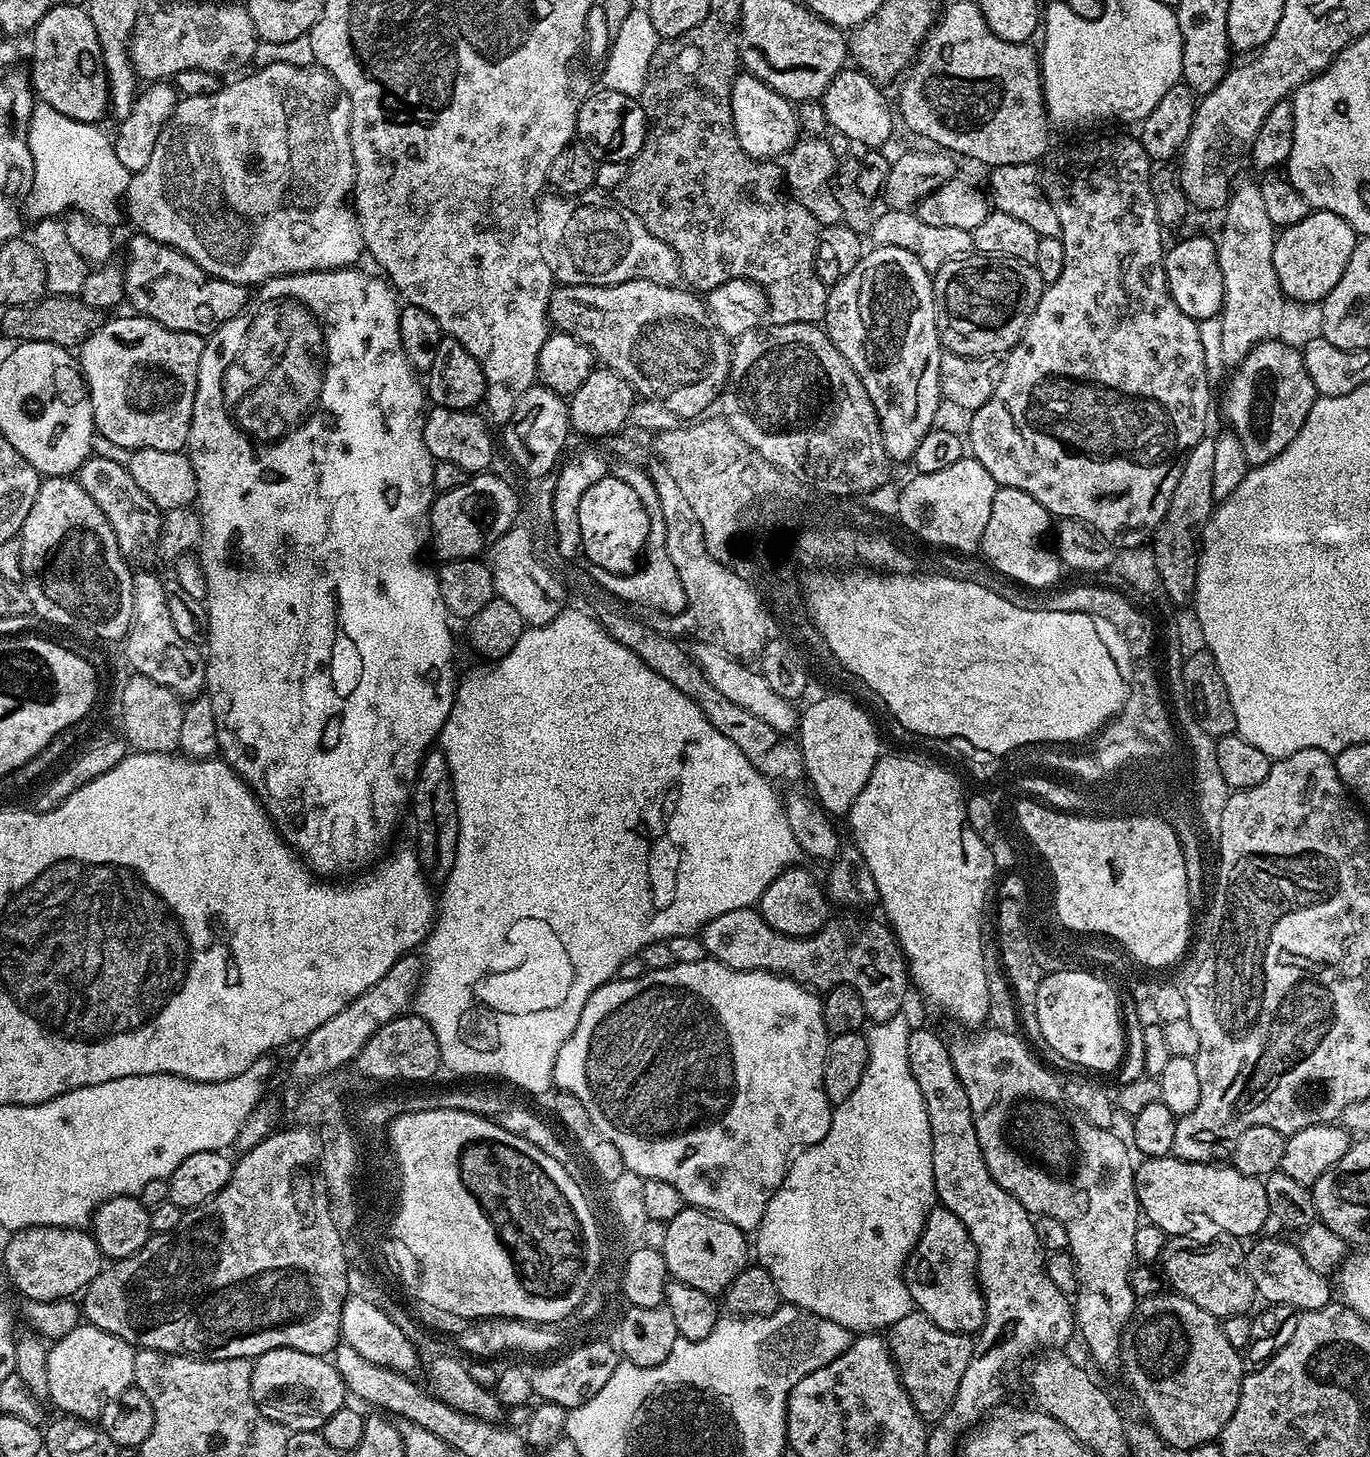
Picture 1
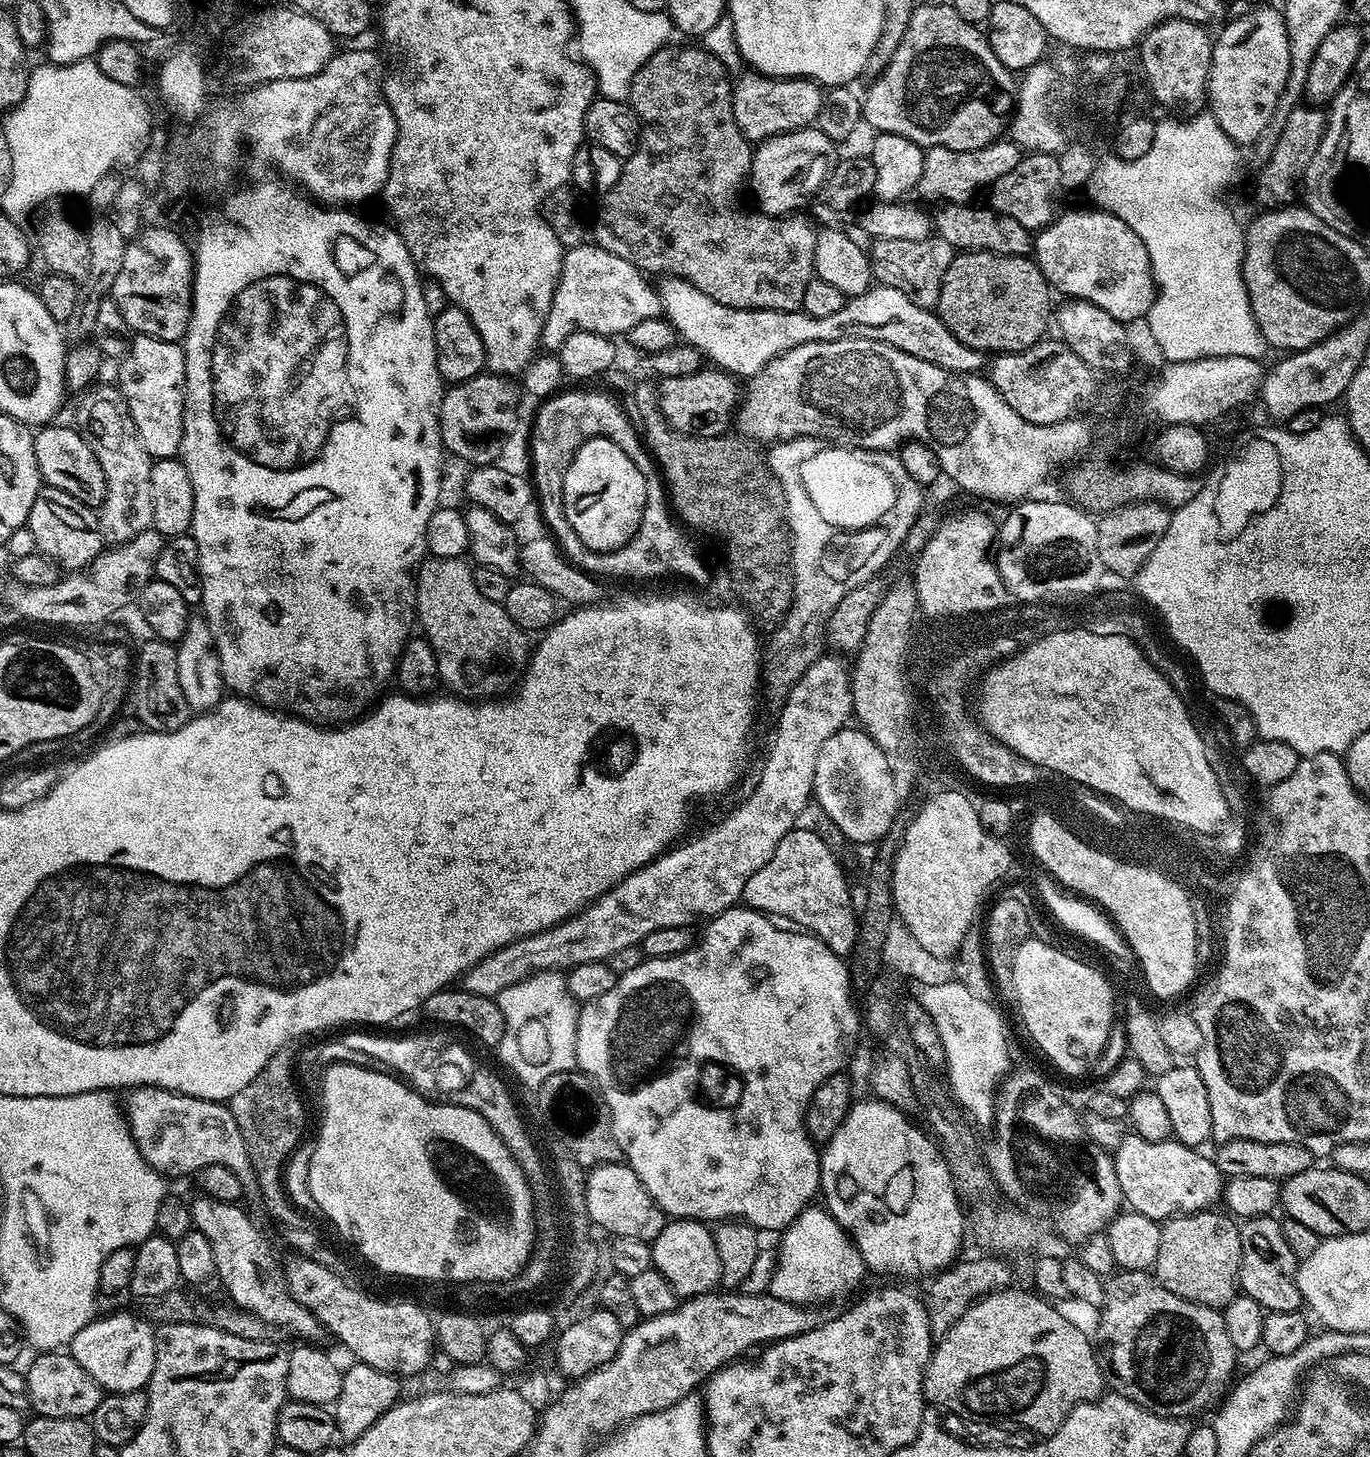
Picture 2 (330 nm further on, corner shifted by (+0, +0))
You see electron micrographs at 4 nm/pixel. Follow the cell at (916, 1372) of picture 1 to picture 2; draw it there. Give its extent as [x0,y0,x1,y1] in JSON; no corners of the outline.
[926,1254,1013,1338]

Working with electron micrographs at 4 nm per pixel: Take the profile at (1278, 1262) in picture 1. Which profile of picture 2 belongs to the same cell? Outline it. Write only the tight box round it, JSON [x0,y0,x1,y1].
[1240,1214,1305,1312]

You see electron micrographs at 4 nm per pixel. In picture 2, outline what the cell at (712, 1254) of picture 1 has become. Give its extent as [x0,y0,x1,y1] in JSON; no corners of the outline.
[650,1218,720,1298]

